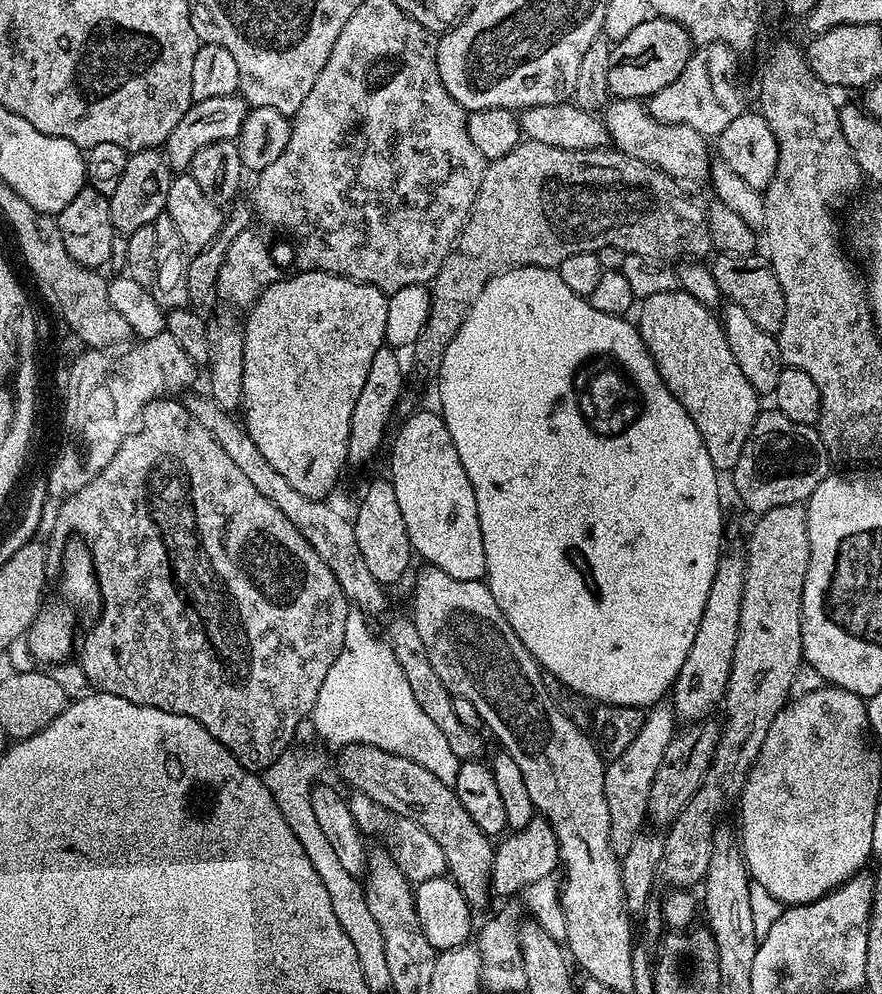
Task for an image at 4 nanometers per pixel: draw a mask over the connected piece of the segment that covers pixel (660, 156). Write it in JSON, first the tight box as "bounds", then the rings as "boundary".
{"bounds":[602,98,709,182],"boundary":[[[619,98],[608,100],[602,119],[608,128],[609,141],[627,156],[654,165],[668,176],[673,176],[677,182],[709,179],[709,141],[702,134],[698,134],[698,130],[690,130],[688,124],[663,124],[648,113],[647,107],[641,101]]]}

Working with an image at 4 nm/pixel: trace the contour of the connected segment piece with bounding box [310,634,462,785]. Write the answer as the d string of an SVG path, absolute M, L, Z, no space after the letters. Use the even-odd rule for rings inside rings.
M345 634L344 649L338 654L338 658L334 658L334 666L330 666L330 671L326 673L326 678L322 681L322 690L318 690L318 698L316 705L312 707L310 713L310 724L316 727L316 732L328 744L333 744L336 750L345 748L347 744L365 744L366 746L374 746L378 750L384 750L395 756L402 758L410 758L414 762L418 762L418 766L426 766L426 770L430 770L430 774L434 774L434 778L440 779L447 784L455 785L456 775L460 773L460 761L454 754L454 750L450 750L450 742L446 738L446 734L442 734L442 730L434 722L430 722L430 714L426 714L426 710L422 710L422 706L418 706L418 702L414 702L414 694L410 691L410 682L406 682L406 674L402 674L402 666L398 666L398 658L394 658L391 647L379 635L376 634Z

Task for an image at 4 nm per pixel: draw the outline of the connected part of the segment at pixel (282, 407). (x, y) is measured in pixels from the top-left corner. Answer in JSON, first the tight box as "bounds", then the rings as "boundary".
{"bounds":[242,271,388,500],"boundary":[[[297,271],[297,276],[285,275],[274,281],[257,298],[256,303],[247,309],[248,321],[242,324],[244,334],[244,365],[242,366],[242,423],[250,438],[254,438],[254,446],[298,490],[298,494],[306,494],[311,500],[324,500],[336,488],[340,480],[340,471],[348,464],[348,443],[350,442],[350,417],[354,414],[354,406],[358,402],[358,394],[362,394],[362,385],[366,382],[366,373],[370,371],[370,361],[378,350],[385,347],[386,310],[388,296],[378,286],[363,284],[357,280],[349,280],[347,276],[335,276],[329,272]]]}

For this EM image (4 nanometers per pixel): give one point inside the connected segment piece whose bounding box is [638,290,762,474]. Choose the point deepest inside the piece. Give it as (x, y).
(686, 341)

